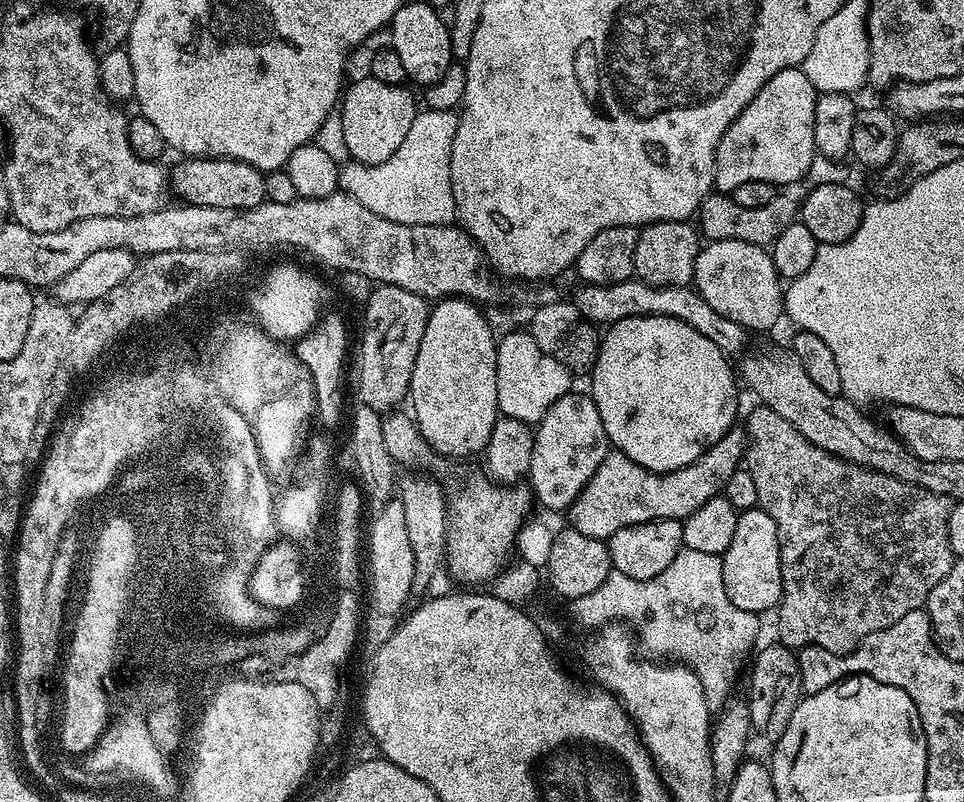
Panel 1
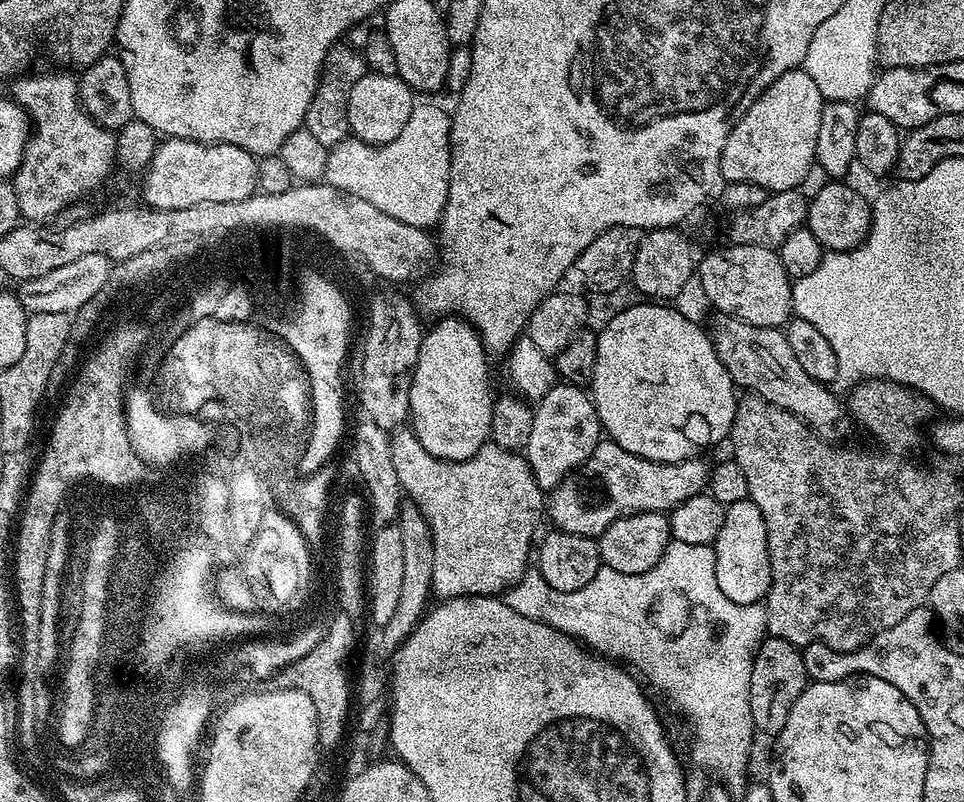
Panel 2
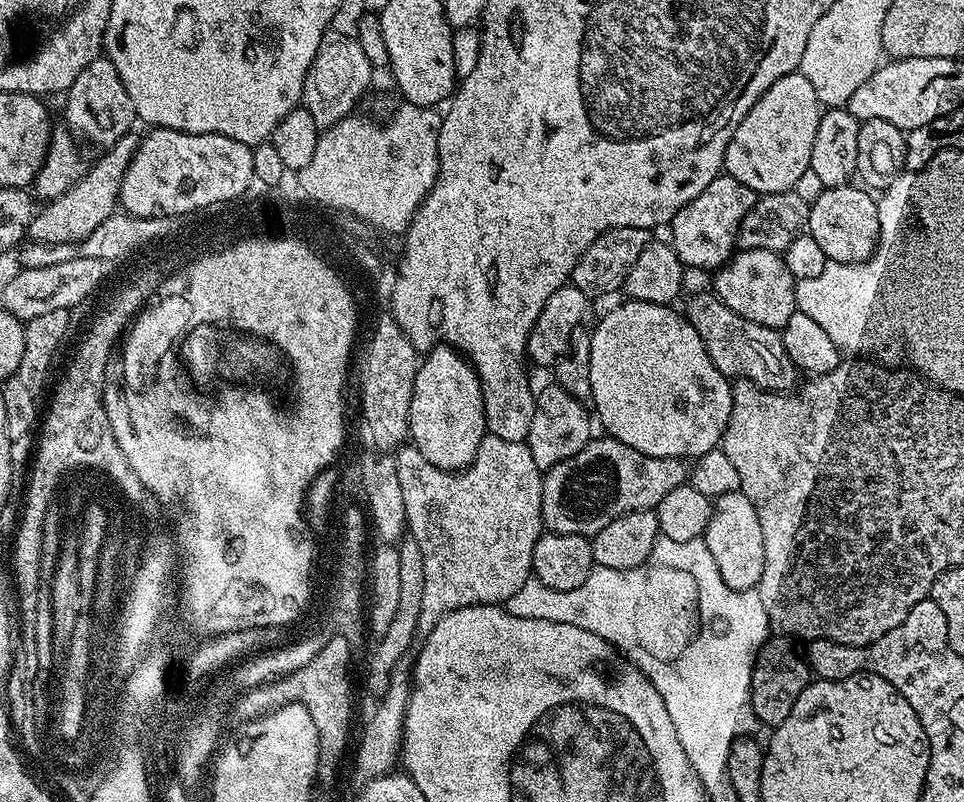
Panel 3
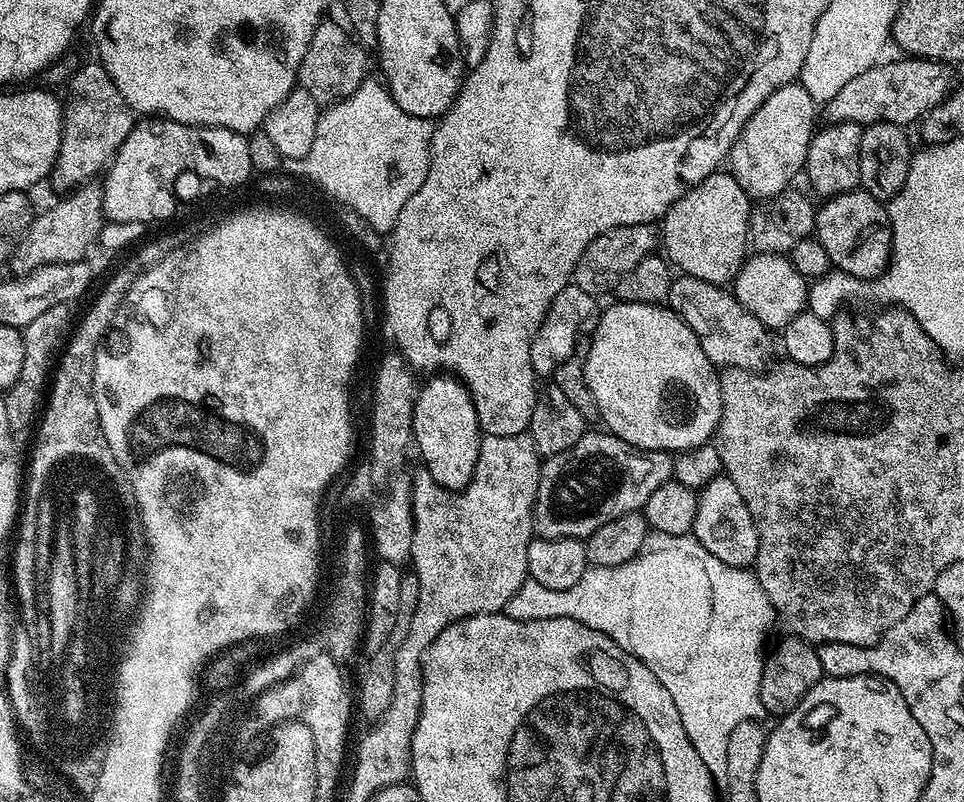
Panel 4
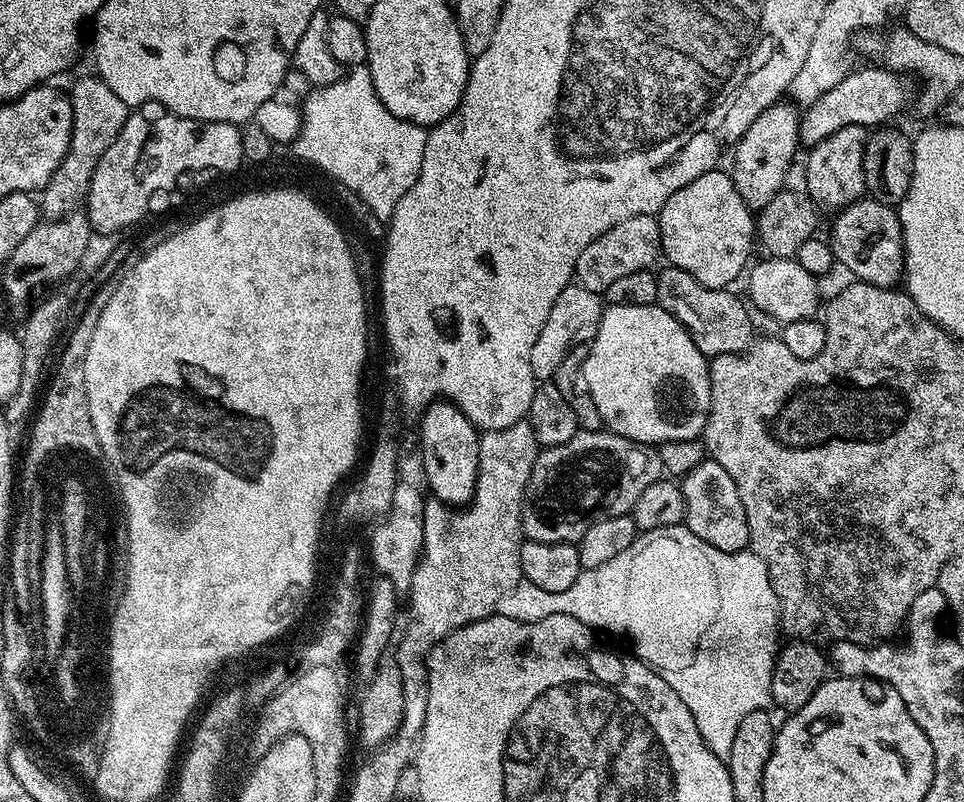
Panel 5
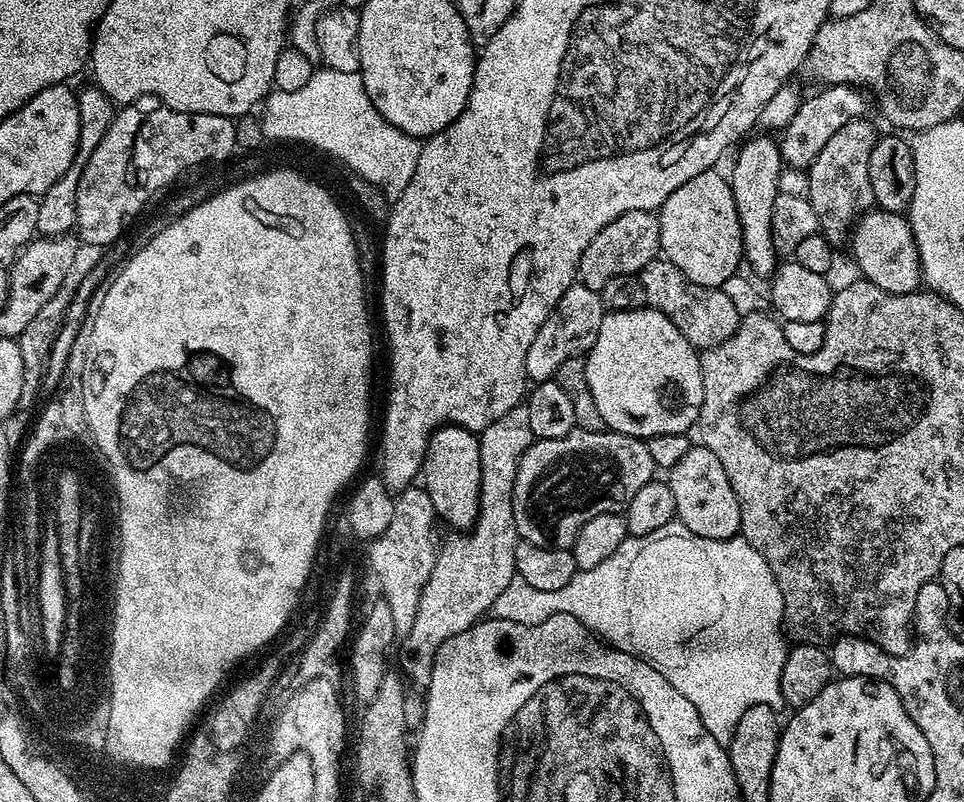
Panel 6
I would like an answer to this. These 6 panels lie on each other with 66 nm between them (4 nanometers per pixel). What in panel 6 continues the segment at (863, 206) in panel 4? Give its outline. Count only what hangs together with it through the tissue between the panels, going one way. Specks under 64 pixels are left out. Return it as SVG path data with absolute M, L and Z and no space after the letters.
M873 207L856 221L850 233L852 260L861 277L890 294L910 294L921 287L920 259L907 215Z

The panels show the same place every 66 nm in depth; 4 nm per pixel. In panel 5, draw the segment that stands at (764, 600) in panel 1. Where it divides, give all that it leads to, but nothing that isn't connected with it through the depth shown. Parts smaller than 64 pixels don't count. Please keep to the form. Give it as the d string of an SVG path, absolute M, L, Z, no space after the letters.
M705 458L700 464L682 477L680 489L686 502L684 524L702 542L710 542L710 546L718 546L718 550L742 552L749 547L748 527L746 526L746 510L742 510L742 498L738 498L738 486L734 486L734 478L718 466L718 462Z

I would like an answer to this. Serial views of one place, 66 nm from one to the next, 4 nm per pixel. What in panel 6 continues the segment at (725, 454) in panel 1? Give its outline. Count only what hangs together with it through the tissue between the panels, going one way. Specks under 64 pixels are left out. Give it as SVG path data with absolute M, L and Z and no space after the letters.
M574 430L557 440L536 440L526 450L522 456L522 462L518 466L518 474L514 480L514 526L516 535L520 540L530 542L534 546L546 546L547 548L567 548L571 549L572 544L578 538L578 530L590 522L590 518L598 518L598 514L610 514L611 512L623 513L628 507L628 503L657 475L658 469L654 459L650 456L650 450L647 443L641 437L627 436L621 432L605 430L602 432L585 432L583 430Z

